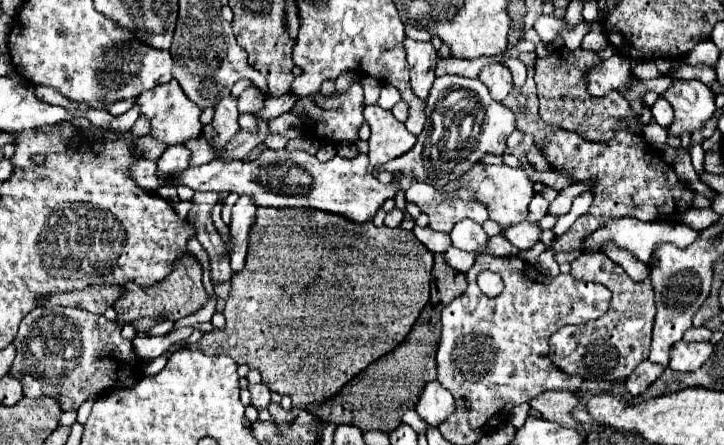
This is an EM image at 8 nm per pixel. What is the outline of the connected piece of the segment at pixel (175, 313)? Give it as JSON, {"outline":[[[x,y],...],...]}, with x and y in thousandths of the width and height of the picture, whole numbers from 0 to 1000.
{"outline":[[[250,578],[239,604],[239,618],[231,618],[231,627],[225,627],[214,645],[192,645],[186,636],[173,640],[170,667],[156,685],[156,694],[162,699],[164,735],[184,726],[186,717],[195,717],[195,712],[228,712],[228,717],[244,721],[250,712],[272,703],[289,672],[278,631],[278,613],[280,613],[278,596],[269,578],[267,582]]]}

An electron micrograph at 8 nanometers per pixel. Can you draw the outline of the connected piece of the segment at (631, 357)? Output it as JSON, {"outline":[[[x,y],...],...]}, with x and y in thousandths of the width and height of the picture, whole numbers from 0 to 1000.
{"outline":[[[805,569],[789,591],[789,618],[794,627],[808,627],[819,636],[836,640],[847,667],[838,703],[830,717],[805,726],[805,730],[783,730],[767,744],[758,762],[758,798],[767,825],[786,843],[802,843],[805,852],[825,856],[860,856],[872,843],[872,834],[896,802],[899,775],[899,739],[905,717],[905,663],[899,631],[891,627],[877,636],[860,609],[860,600],[849,596],[833,569]]]}

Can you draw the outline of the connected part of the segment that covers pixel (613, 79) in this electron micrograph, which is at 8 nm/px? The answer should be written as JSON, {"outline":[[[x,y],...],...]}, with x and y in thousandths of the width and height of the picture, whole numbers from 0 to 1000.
{"outline":[[[852,119],[841,133],[830,133],[830,142],[819,146],[808,169],[811,209],[816,218],[836,218],[841,204],[852,204],[869,227],[880,258],[885,258],[891,240],[890,209],[903,204],[914,213],[932,182],[921,169],[896,180],[874,178],[869,133]]]}

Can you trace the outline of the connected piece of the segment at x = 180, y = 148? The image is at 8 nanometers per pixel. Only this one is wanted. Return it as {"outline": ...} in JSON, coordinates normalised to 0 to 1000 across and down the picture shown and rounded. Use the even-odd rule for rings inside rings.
{"outline":[[[244,326],[244,330],[231,330],[228,344],[222,348],[222,357],[217,362],[220,375],[220,398],[242,398],[247,384],[253,384],[256,375],[261,375],[261,357],[264,357],[264,339],[256,326]]]}

